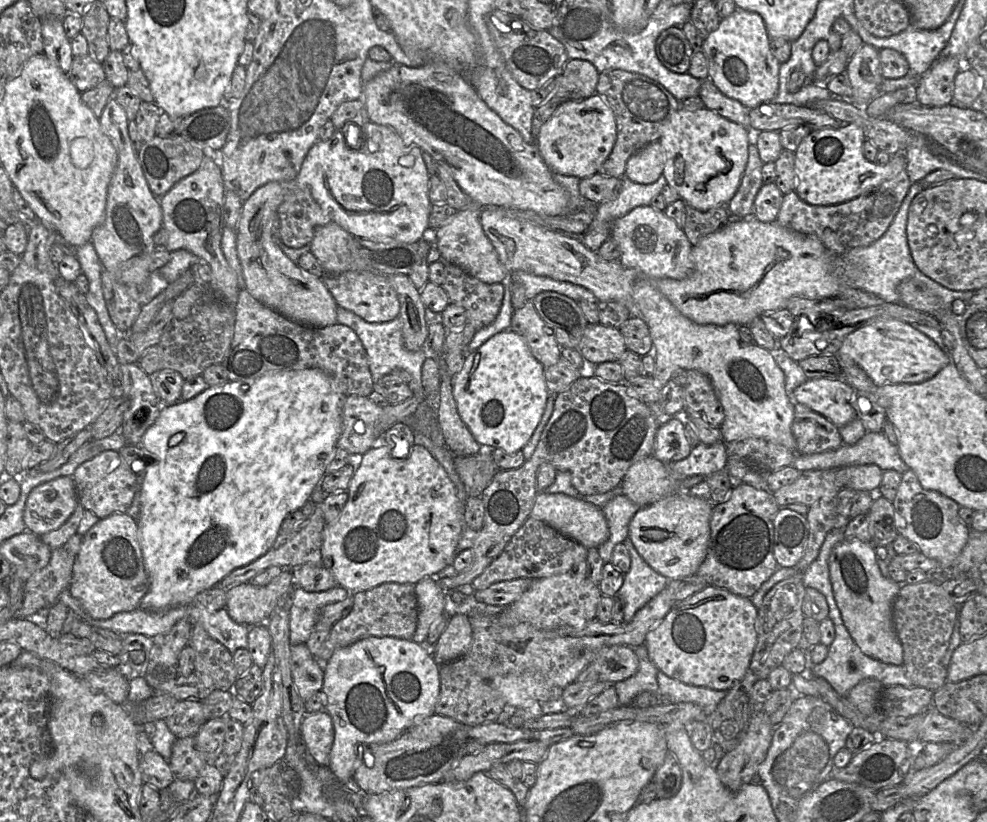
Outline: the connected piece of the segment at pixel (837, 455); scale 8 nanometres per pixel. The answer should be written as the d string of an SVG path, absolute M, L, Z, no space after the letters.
M867 431L857 443L842 444L836 450L797 454L792 463L800 472L868 464L879 466L883 472L895 470L903 474L909 469L899 454L898 446L892 444L883 431Z

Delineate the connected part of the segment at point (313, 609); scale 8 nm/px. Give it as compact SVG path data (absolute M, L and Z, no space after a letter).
M339 585L322 592L308 592L301 587L296 587L290 608L290 644L305 644L315 630L320 608L343 601L349 596L351 593Z

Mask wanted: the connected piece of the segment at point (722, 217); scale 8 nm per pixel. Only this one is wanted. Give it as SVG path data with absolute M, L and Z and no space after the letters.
M729 203L721 204L708 211L699 211L686 205L682 229L690 243L695 246L702 238L728 224L730 217Z

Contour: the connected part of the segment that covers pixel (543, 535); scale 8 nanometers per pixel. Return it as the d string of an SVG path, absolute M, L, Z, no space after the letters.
M529 516L502 553L471 584L475 590L482 590L502 581L520 578L540 579L563 574L570 572L573 565L586 560L586 557L586 547L560 533L549 524Z

